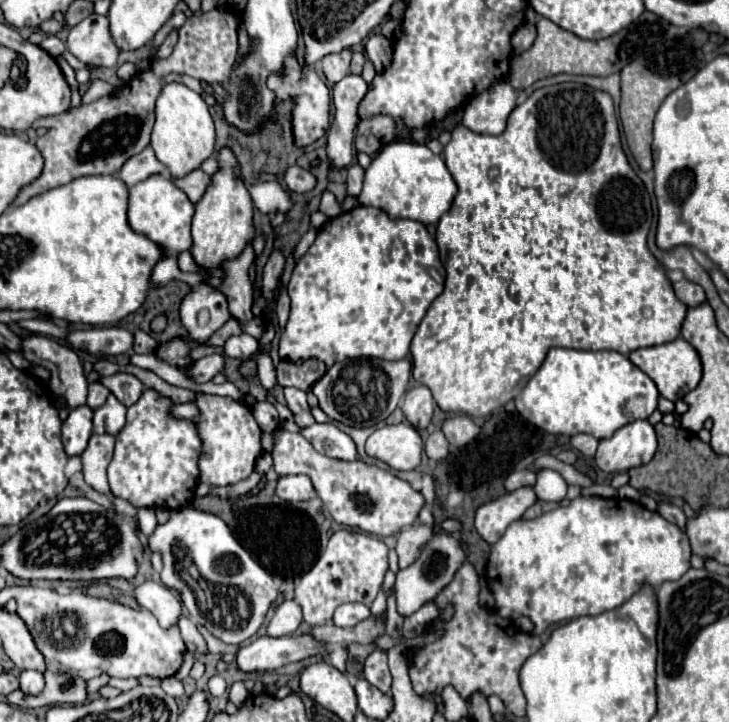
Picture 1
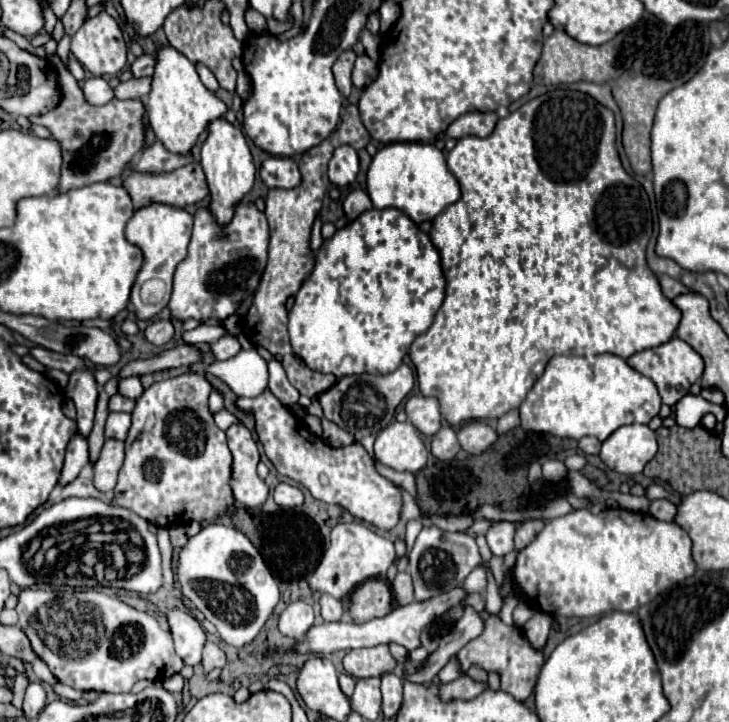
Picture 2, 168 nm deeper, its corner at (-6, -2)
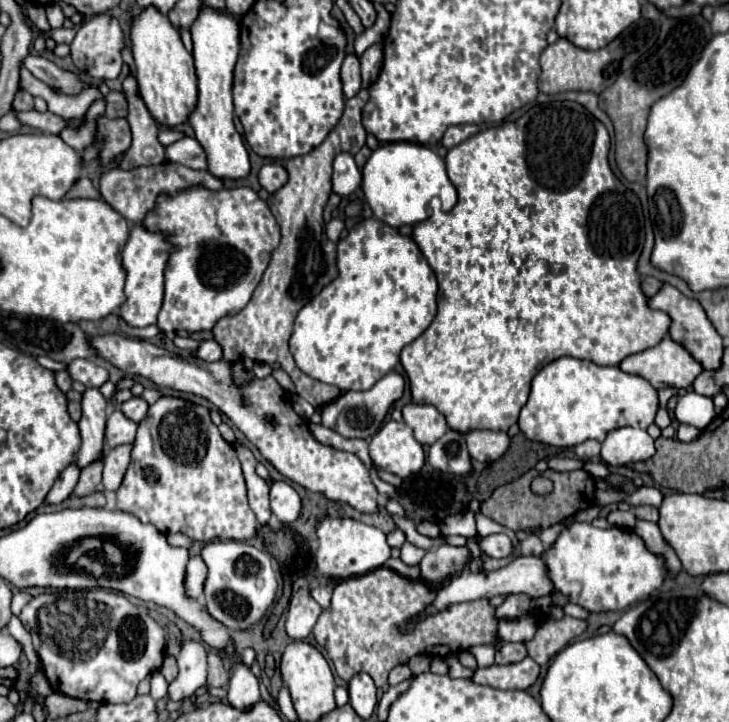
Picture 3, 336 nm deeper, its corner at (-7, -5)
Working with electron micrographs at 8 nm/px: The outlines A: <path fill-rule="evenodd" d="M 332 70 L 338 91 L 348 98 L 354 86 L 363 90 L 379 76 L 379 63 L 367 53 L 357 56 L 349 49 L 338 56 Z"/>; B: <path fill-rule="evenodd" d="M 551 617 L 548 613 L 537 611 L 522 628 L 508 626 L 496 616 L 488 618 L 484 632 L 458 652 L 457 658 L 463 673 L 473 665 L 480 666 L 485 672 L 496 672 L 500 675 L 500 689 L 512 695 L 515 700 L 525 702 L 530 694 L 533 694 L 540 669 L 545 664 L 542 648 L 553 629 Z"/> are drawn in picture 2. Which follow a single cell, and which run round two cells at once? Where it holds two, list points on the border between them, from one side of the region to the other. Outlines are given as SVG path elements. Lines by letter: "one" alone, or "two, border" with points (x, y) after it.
A: two, border (357, 56), (350, 74), (353, 86)
B: two, border (521, 629), (524, 631), (527, 641), (535, 649), (541, 649)

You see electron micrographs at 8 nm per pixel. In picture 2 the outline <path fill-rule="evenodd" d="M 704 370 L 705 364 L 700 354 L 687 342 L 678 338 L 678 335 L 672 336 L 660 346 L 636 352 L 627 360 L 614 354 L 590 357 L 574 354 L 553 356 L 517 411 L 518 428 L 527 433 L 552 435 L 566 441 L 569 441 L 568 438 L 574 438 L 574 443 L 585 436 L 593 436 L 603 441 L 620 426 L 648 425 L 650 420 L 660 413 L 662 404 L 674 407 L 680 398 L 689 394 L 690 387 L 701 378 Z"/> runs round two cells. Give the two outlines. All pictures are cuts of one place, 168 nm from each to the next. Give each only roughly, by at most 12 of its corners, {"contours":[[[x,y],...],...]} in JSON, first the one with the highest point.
{"contours":[[[672,336],[627,358],[674,407],[701,378],[705,364]],[[614,354],[553,356],[519,427],[573,442],[650,423],[661,397]]]}

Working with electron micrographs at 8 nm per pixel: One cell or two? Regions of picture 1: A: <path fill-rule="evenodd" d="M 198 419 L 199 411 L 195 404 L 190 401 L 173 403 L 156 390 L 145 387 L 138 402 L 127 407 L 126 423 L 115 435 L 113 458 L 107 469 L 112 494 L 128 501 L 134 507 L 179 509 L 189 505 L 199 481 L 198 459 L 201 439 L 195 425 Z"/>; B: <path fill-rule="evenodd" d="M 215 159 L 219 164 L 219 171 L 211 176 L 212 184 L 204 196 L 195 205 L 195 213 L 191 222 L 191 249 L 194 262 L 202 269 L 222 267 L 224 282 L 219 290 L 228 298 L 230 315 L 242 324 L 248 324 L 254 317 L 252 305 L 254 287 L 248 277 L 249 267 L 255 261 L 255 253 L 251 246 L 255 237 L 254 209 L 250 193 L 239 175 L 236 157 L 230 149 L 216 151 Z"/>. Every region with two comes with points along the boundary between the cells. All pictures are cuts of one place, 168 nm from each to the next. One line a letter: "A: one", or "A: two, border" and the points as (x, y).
A: two, border (173, 403), (168, 408), (168, 412), (171, 415), (176, 418), (191, 420), (194, 423)
B: two, border (250, 244), (236, 257), (226, 261), (222, 267)

